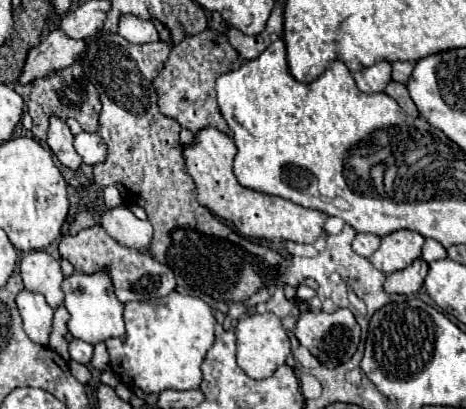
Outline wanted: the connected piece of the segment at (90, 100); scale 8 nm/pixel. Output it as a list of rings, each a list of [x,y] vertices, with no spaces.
[[[77,57],[77,61],[65,69],[55,71],[53,75],[41,77],[33,81],[31,93],[29,93],[29,101],[27,101],[27,111],[33,117],[33,135],[37,141],[45,141],[47,139],[47,127],[49,127],[49,119],[51,115],[61,117],[61,119],[77,119],[83,127],[83,131],[95,133],[99,127],[99,113],[101,113],[101,105],[99,105],[99,91],[93,83],[89,83],[87,79],[81,77],[83,75],[83,67],[81,67],[81,57]]]

